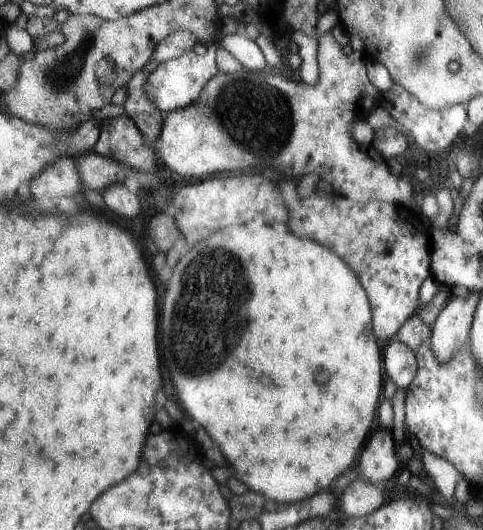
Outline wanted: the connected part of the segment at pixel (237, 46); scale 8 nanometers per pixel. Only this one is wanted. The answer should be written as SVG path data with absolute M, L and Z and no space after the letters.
M236 32L230 36L222 36L220 44L222 44L222 50L232 52L246 66L248 72L264 72L268 68L266 66L268 56L264 56L266 52L262 52L260 40L252 40L246 34Z

